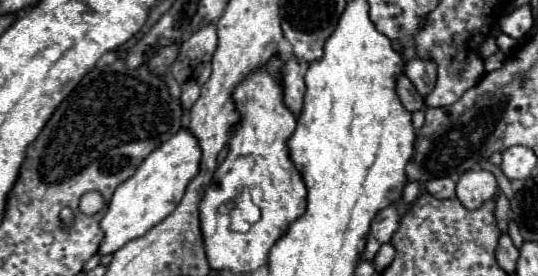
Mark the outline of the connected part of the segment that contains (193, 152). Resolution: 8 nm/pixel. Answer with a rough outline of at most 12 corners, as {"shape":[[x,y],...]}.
{"shape":[[188,127],[114,191],[98,253],[118,251],[170,215],[198,175]]}

